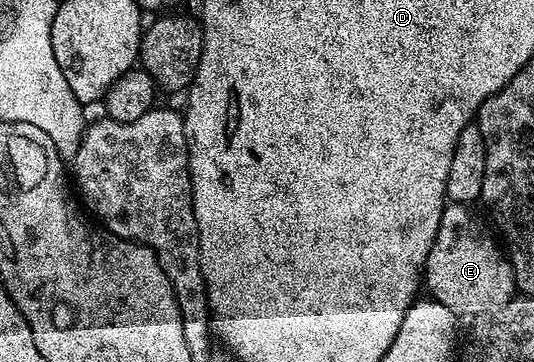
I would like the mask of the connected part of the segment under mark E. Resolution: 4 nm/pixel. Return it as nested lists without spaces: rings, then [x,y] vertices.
[[[464,204],[445,205],[438,224],[438,236],[428,253],[422,275],[423,285],[435,301],[450,308],[456,315],[475,316],[500,310],[517,293],[512,264],[497,239],[480,227],[480,222]]]

